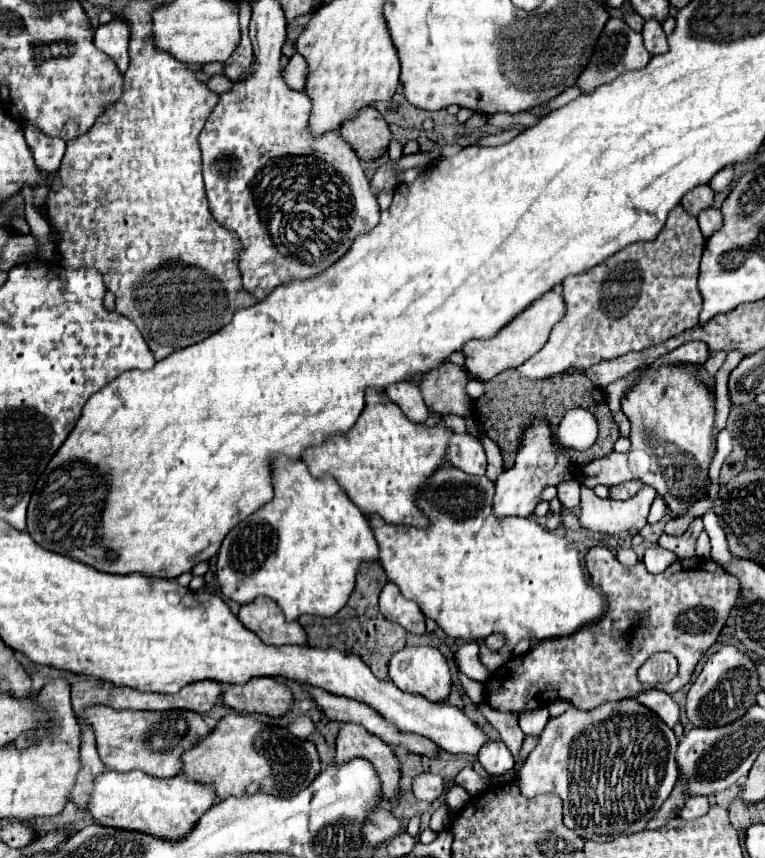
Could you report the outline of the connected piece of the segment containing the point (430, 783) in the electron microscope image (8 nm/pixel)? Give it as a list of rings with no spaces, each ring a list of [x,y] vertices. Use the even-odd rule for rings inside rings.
[[[422,773],[414,779],[412,783],[414,795],[420,801],[428,801],[434,803],[436,799],[440,799],[444,795],[444,779],[440,775],[432,775],[432,773]]]

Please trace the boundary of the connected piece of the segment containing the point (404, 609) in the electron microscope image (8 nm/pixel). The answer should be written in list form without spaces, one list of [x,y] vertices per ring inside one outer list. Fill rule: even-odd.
[[[388,581],[380,593],[380,611],[386,619],[402,625],[408,633],[424,633],[424,615],[414,601],[408,601],[394,581]]]

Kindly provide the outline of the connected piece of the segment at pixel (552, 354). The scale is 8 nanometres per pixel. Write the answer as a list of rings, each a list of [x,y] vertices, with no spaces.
[[[678,205],[670,211],[664,229],[654,241],[632,243],[628,245],[628,249],[618,251],[594,269],[564,279],[562,297],[566,301],[566,317],[558,325],[554,325],[550,339],[542,349],[516,367],[518,375],[528,381],[544,381],[554,375],[566,373],[570,367],[588,369],[600,361],[626,355],[628,351],[642,351],[646,347],[660,345],[666,339],[692,329],[702,309],[702,295],[698,291],[698,265],[704,245],[706,239],[700,233],[696,217],[688,215]]]

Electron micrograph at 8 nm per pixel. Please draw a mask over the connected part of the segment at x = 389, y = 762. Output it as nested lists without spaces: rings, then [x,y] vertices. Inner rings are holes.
[[[342,723],[336,737],[336,761],[348,761],[352,757],[366,757],[376,767],[384,795],[390,803],[396,803],[400,789],[400,763],[392,749],[376,735],[368,733],[362,725]]]

